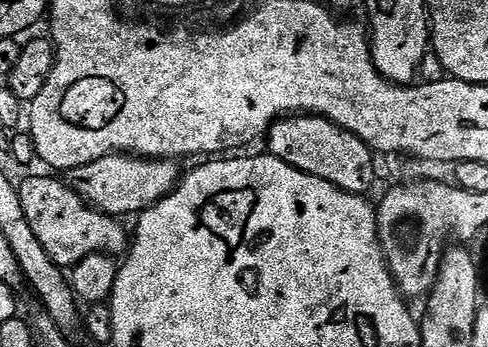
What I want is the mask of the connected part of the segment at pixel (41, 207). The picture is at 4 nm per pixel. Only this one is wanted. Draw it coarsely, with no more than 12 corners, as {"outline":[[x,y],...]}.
{"outline":[[61,179],[18,184],[40,246],[63,270],[127,251],[121,219]]}

